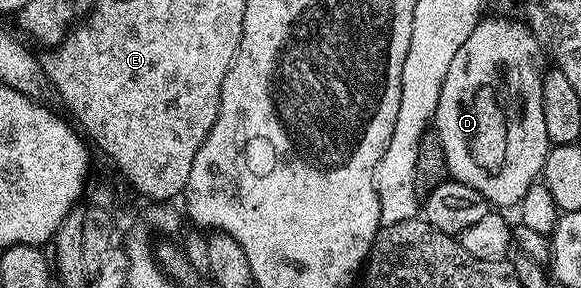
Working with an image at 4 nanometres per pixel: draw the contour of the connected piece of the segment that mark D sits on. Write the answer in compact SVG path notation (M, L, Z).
M489 17L480 20L479 25L473 27L473 35L469 35L469 39L465 39L465 43L461 43L461 47L457 47L457 55L453 55L453 63L449 63L449 72L446 73L445 83L441 87L441 99L437 103L433 129L439 134L441 147L445 147L447 171L454 180L473 187L473 191L477 191L492 206L513 205L515 207L520 204L532 185L536 184L537 178L542 174L543 165L547 161L549 142L545 131L545 111L543 110L545 77L543 73L539 74L539 49L535 46L536 38L533 36L532 26L527 23L522 25L519 21L510 21L507 17Z

